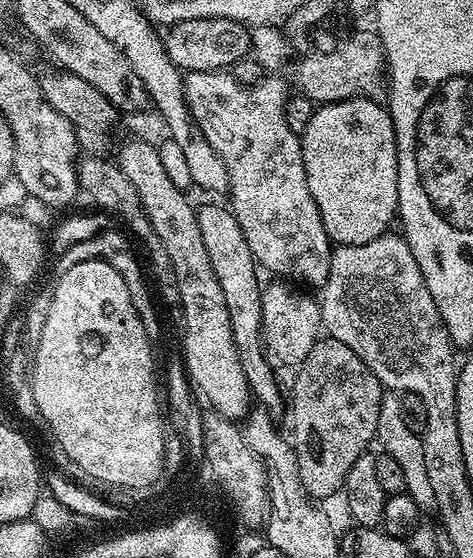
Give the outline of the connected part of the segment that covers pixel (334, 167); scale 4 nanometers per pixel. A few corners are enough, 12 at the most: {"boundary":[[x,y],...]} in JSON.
{"boundary":[[383,103],[321,104],[300,136],[333,245],[398,216]]}

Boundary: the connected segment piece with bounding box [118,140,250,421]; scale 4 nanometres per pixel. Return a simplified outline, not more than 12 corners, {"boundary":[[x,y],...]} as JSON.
{"boundary":[[160,149],[118,163],[174,266],[189,381],[228,420],[250,411],[222,286]]}

